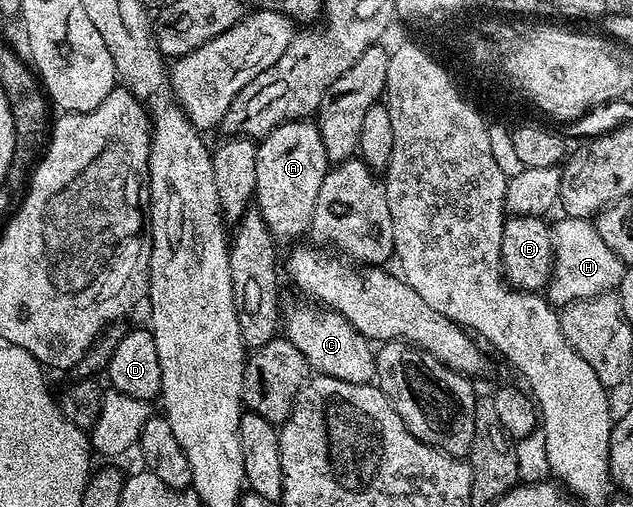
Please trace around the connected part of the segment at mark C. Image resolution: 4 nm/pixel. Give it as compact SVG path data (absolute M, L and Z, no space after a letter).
M310 301L294 303L284 311L284 338L292 341L308 361L311 372L331 375L349 383L370 383L375 378L375 348L338 311Z

